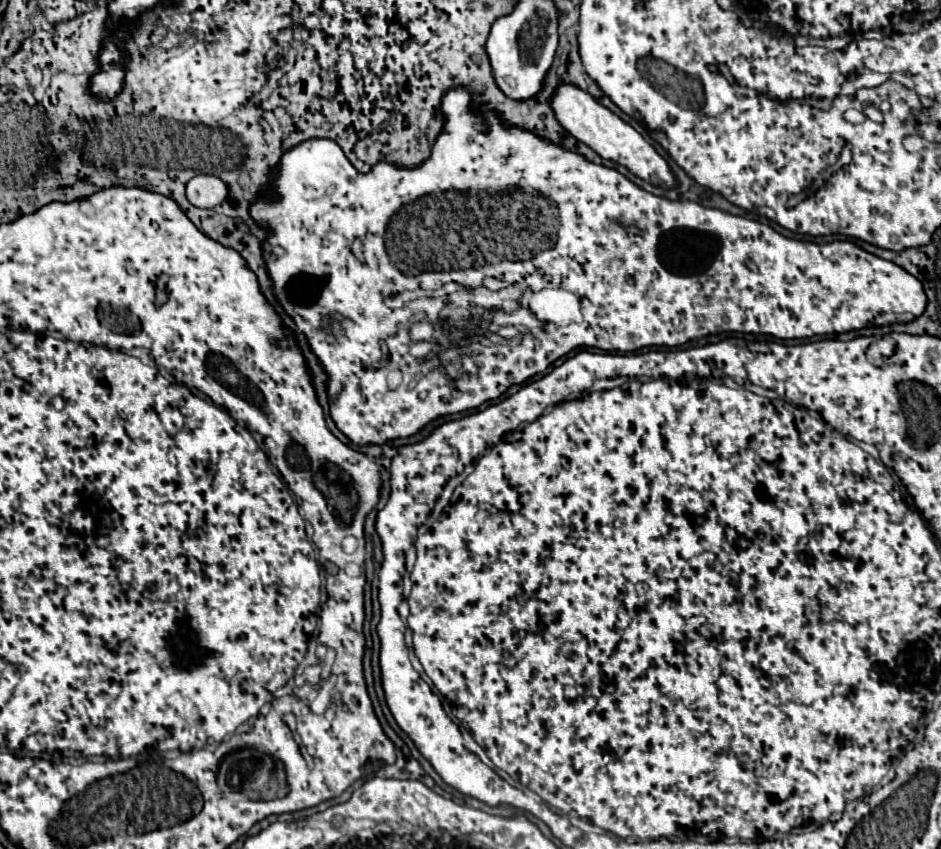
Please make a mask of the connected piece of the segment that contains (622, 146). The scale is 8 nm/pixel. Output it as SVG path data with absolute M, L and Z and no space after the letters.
M561 81L553 93L553 97L549 99L549 105L559 121L559 125L571 133L575 139L583 141L585 145L589 145L595 153L599 153L603 159L611 159L623 167L627 167L633 175L653 183L653 185L661 185L661 187L673 187L675 185L675 177L667 165L667 161L623 119L619 119L613 111L609 111L607 107L603 107L593 95L589 95L587 91L579 89L573 83L565 83Z

